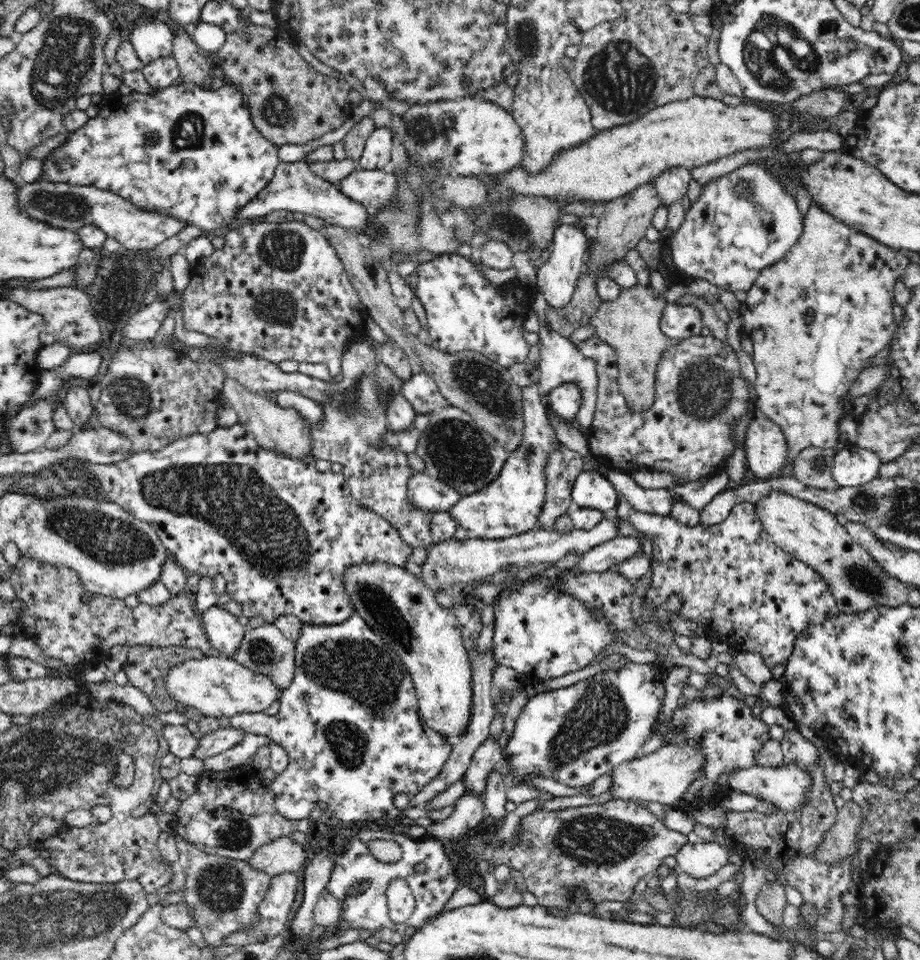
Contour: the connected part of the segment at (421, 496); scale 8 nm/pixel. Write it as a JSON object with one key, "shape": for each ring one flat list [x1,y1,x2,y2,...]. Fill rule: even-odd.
{"shape":[[415,473,408,480,408,497,420,510,437,513,448,511,463,496,448,483,429,476]]}

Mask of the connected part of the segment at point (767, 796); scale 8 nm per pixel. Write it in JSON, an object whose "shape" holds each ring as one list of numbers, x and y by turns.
{"shape":[[788,763,783,767,768,767,762,765,752,768,734,770,730,774,728,786,731,790,750,794,764,802,774,804,787,812,798,812,804,806,804,792,810,788,810,773,800,763]]}

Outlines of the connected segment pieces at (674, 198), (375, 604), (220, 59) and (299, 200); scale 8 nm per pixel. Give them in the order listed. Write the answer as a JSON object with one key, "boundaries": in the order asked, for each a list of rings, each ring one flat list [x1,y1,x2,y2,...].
{"boundaries":[[[674,167,657,176,653,183,662,205,667,207,680,200,692,179,689,169,684,167]],[[390,563,346,567,343,585,355,612,396,651,408,669,426,726,451,741,458,739,471,715,473,670,462,643,462,626,452,610,436,601,422,577]],[[244,23,240,30,226,33,222,48,212,54,213,61,224,71,226,82,234,84,245,97,251,111,251,119,258,132,277,146,283,144,308,144,318,140,331,130,336,130,351,116,351,109,361,102,361,94,344,80,332,80,316,72,289,44,285,35,270,27]],[[306,160,291,163,280,162,275,168,272,180,257,194,254,200,250,200,250,203,235,214,235,219,246,220,246,218,250,218,255,220,272,211,281,210,317,216,327,224,342,226,357,233,359,237,363,234,363,239,366,236,367,238,378,238,381,231,379,226,369,224,369,208,348,198,335,183,312,173]]]}

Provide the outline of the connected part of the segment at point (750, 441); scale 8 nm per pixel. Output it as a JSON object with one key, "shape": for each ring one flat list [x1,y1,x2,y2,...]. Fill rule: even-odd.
{"shape":[[763,415,750,422,743,447,746,467,757,478,771,478,783,470,787,462,788,444,781,429]]}

